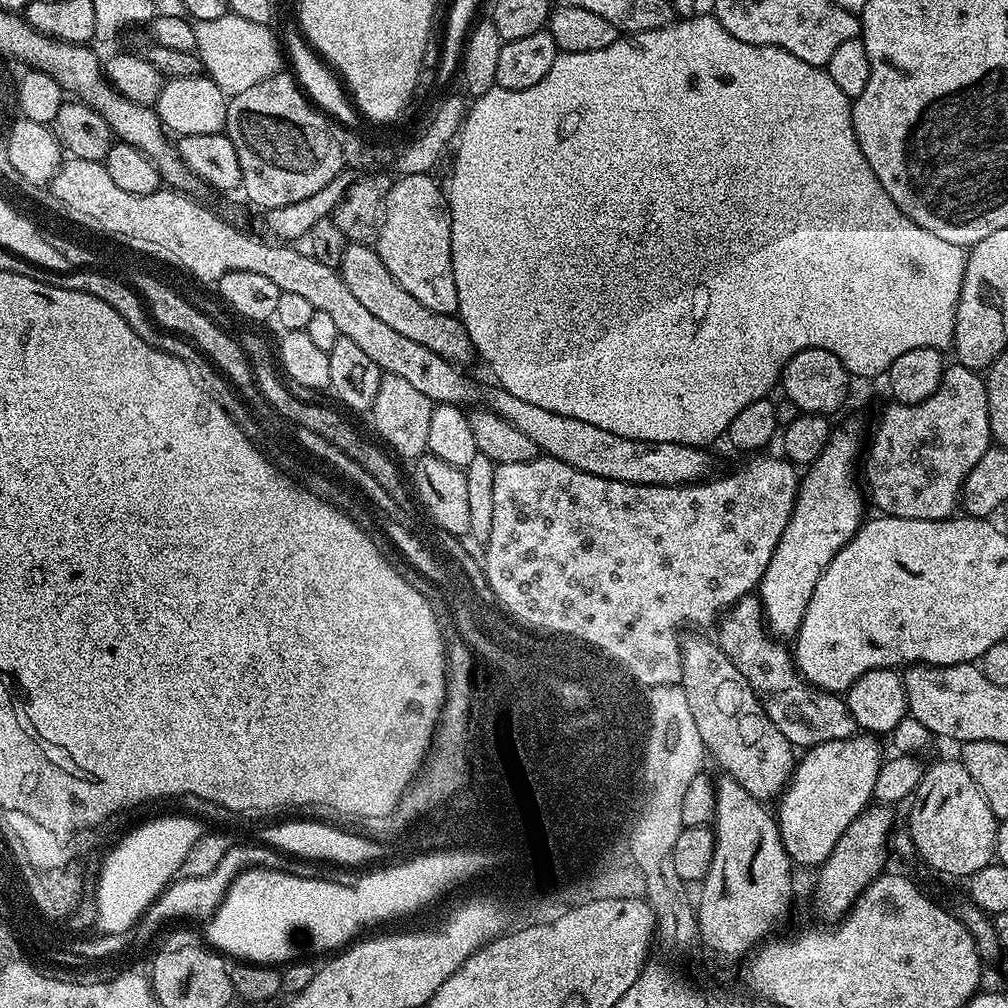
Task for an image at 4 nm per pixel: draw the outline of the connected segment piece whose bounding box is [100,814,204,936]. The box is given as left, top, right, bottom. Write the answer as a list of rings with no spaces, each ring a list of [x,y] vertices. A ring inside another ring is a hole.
[[[182,814],[179,820],[163,820],[150,824],[138,832],[134,832],[108,860],[108,872],[118,872],[122,874],[122,880],[114,880],[114,888],[112,884],[106,888],[104,880],[102,880],[102,890],[100,890],[100,922],[102,926],[106,926],[108,930],[113,930],[116,935],[125,935],[125,931],[130,931],[137,925],[142,914],[147,908],[160,896],[162,891],[171,883],[171,880],[177,875],[178,868],[182,865],[183,860],[189,854],[189,850],[194,846],[195,842],[204,835],[203,824],[199,819],[190,815]]]

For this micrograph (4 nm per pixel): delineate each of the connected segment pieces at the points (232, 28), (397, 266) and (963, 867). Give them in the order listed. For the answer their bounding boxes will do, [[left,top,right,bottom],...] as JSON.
[[192,14,282,97],[374,174,458,315],[906,759,998,878]]

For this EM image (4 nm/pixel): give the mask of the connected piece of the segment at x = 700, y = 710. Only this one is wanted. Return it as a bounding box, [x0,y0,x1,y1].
[680,634,798,802]

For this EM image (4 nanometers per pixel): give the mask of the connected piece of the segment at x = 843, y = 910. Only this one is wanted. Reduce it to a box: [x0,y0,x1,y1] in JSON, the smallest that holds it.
[812,806,894,922]

